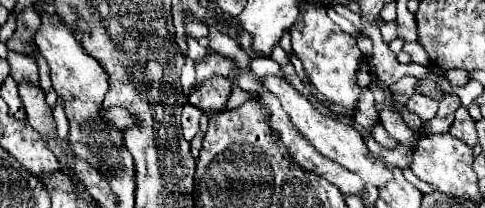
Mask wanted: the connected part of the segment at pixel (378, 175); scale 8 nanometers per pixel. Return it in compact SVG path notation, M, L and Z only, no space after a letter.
M269 75L269 77L261 77L259 81L261 81L261 85L263 85L265 89L269 89L269 91L281 101L281 105L283 105L285 113L289 115L291 123L299 129L299 133L303 133L303 137L305 137L321 155L325 155L325 157L333 159L335 163L343 165L345 169L357 173L367 185L373 185L373 187L381 187L381 185L385 185L385 183L393 177L393 173L391 173L379 159L375 159L375 157L367 151L367 147L365 147L365 143L363 143L363 137L361 137L355 129L351 129L351 127L347 127L347 125L343 125L343 123L339 123L339 121L335 121L335 119L331 119L331 117L327 117L327 115L321 115L321 113L311 105L311 101L309 101L305 95L301 95L293 85L289 85L283 77Z

